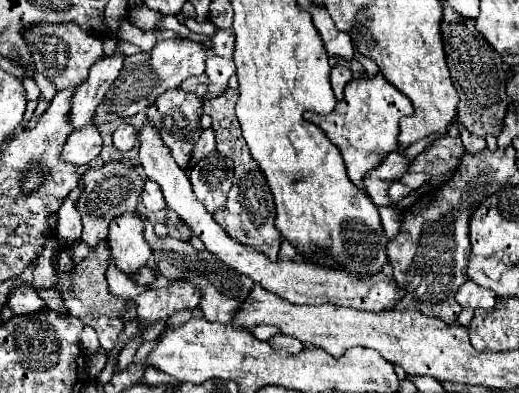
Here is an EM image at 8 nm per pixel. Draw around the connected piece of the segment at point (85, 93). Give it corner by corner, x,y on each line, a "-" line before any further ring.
115,49
111,55
105,53
91,67
87,81
77,87
77,93
75,93
73,103
71,103
69,121
71,121
73,129
79,129
79,127
91,123
95,107
99,105
99,101
103,101
105,93
109,91
109,87
117,79
117,75
123,67
123,61
125,61
123,53
119,49

